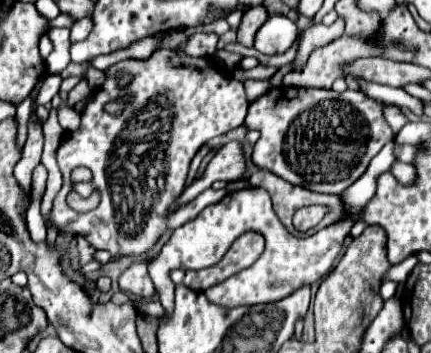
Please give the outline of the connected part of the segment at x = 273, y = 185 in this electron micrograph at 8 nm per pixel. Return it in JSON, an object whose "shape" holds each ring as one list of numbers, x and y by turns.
{"shape":[[256,170,250,178,250,184,252,186,260,186,264,190,268,190,268,194,272,196,272,204,274,204,274,210,280,218,280,222,294,234,294,236,304,236,304,232,298,232,294,226,292,226,292,216,298,208,302,206,310,206,310,204,326,204,332,208,332,212,312,230,306,232,308,234,314,234,316,230,324,228,324,226,330,226,332,222,338,222,340,218,344,218,344,202,340,202,340,196,336,194,318,194,318,192,312,192,312,190,306,190,302,186,294,186,290,182,284,182,282,178,278,178,276,174,268,172,268,170]]}

